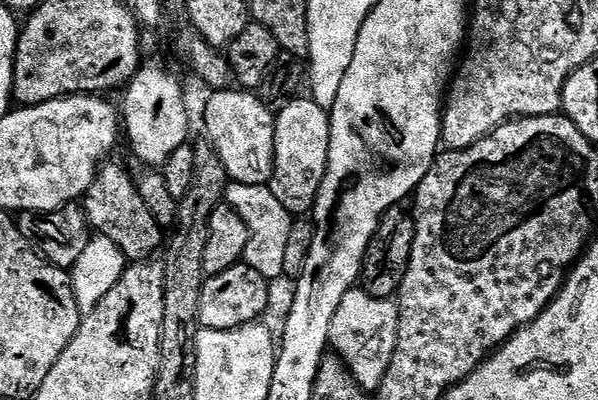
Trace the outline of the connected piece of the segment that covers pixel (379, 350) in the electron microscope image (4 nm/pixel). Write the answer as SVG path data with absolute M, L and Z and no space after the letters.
M354 287L346 295L342 295L342 303L338 303L338 311L334 311L332 316L331 348L335 356L341 357L345 363L365 361L372 372L373 382L378 383L386 375L390 359L394 359L399 322L400 306L395 300L375 297L367 293L363 287Z

